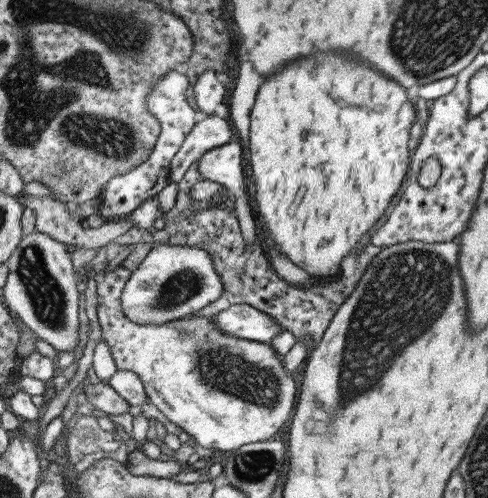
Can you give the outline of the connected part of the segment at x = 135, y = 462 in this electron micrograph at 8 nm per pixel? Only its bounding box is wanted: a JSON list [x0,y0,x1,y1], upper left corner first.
[126,450,186,479]

